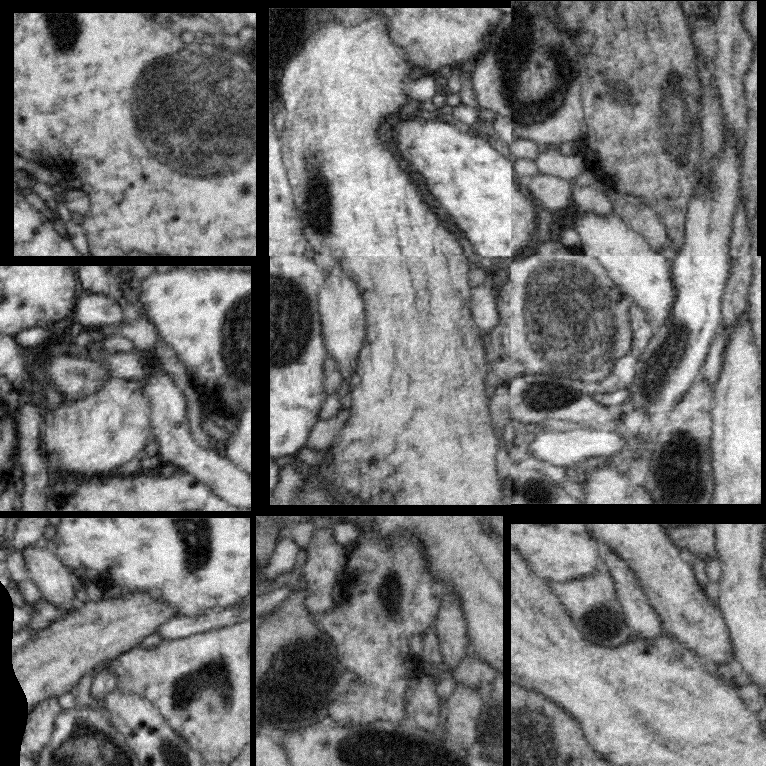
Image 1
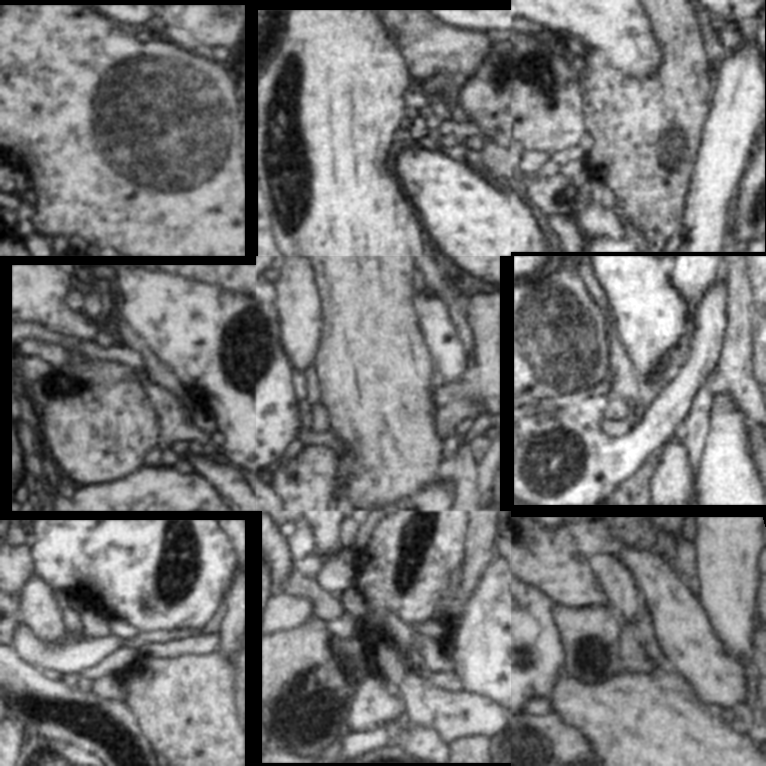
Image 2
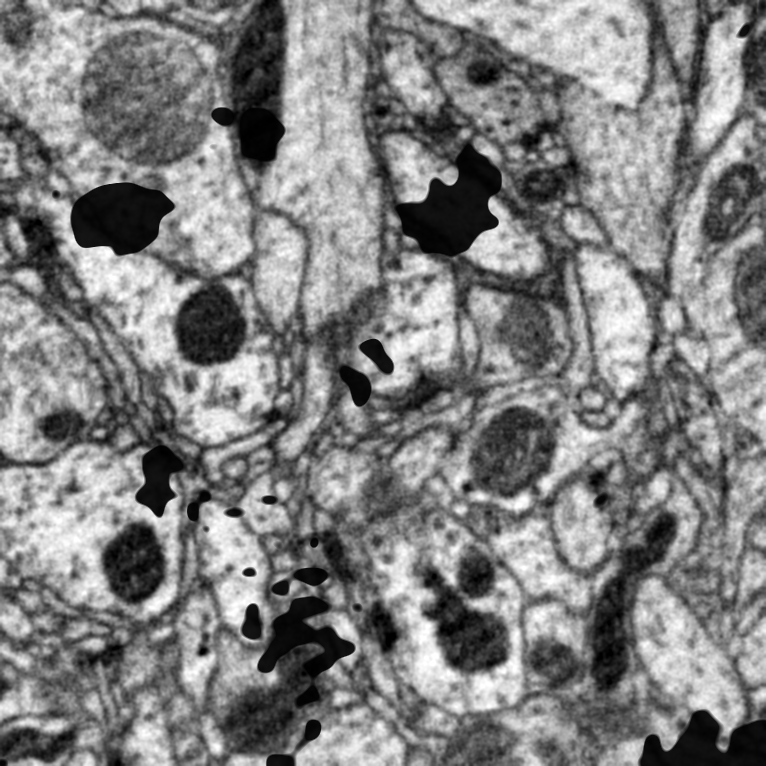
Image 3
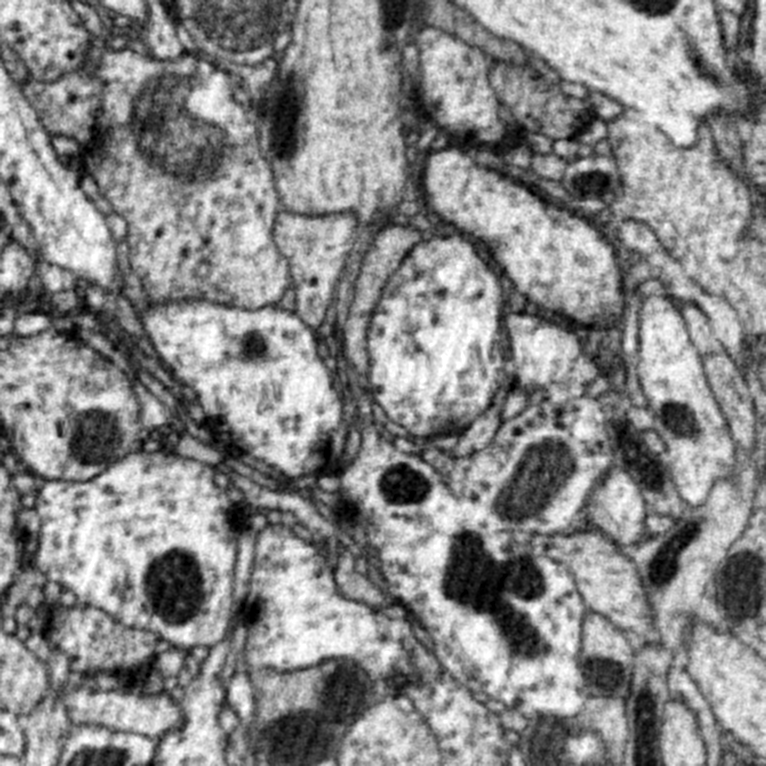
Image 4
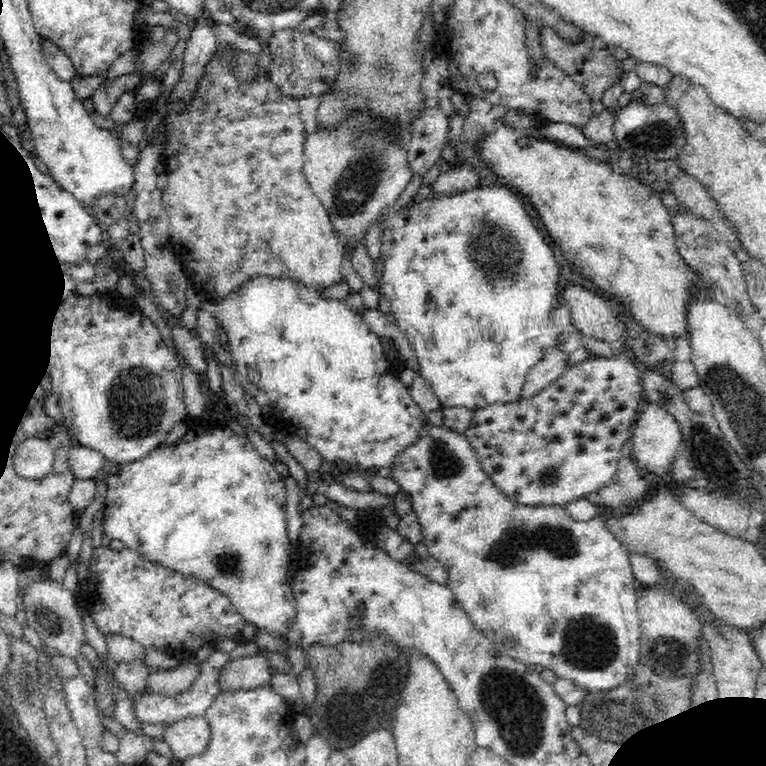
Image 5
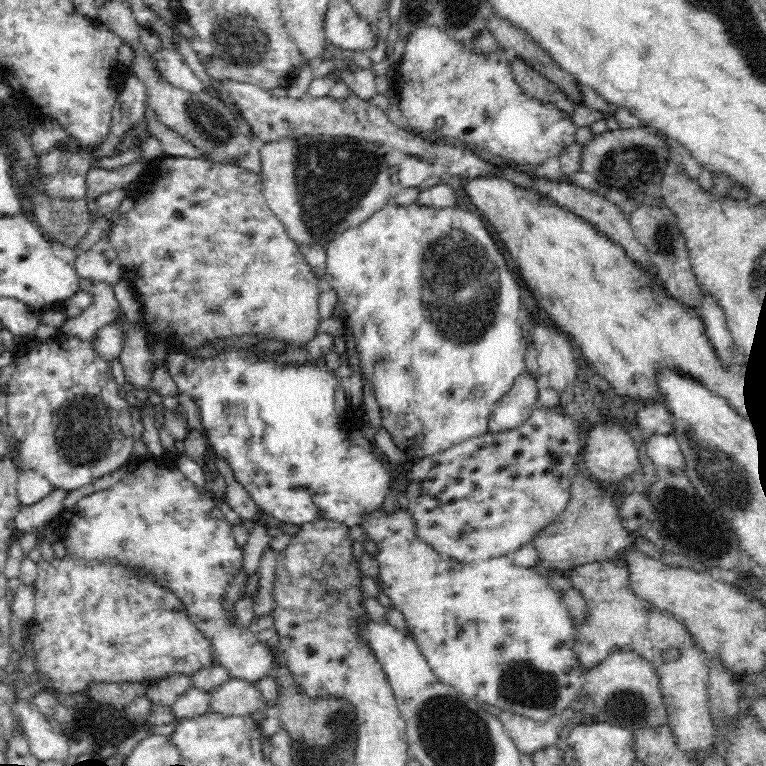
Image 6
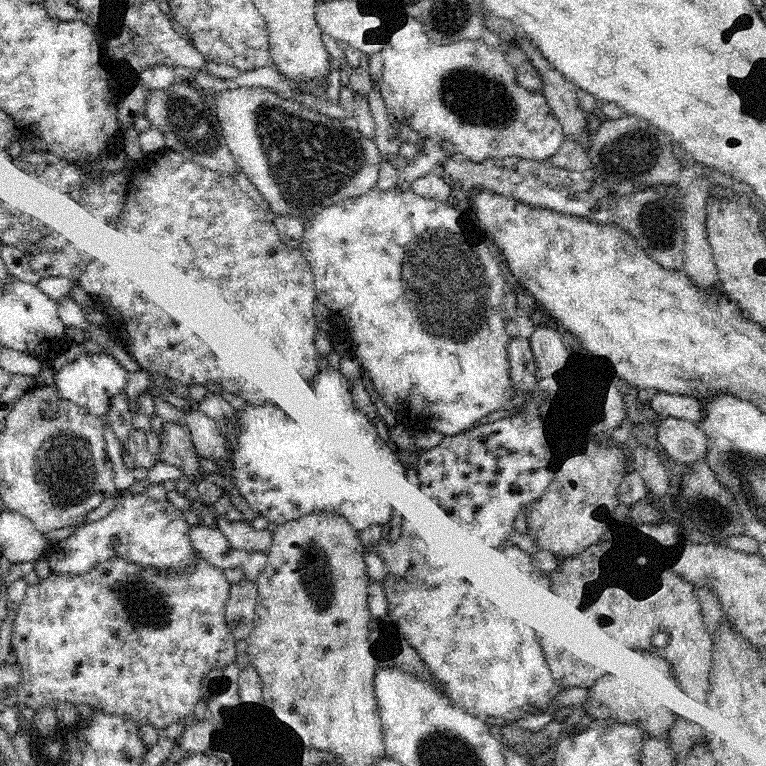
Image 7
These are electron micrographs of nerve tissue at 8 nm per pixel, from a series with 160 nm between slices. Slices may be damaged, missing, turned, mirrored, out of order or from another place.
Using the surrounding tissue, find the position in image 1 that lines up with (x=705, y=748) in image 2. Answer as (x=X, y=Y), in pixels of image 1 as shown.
(x=723, y=731)

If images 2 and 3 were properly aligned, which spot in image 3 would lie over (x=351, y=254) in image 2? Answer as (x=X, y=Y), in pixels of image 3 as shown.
(x=316, y=227)

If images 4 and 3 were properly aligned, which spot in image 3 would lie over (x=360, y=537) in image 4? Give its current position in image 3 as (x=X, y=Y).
(x=314, y=525)

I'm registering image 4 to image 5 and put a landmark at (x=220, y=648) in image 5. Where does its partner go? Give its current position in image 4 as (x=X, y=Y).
(x=166, y=687)

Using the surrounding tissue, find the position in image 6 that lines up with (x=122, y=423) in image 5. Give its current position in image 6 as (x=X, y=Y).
(x=72, y=446)

